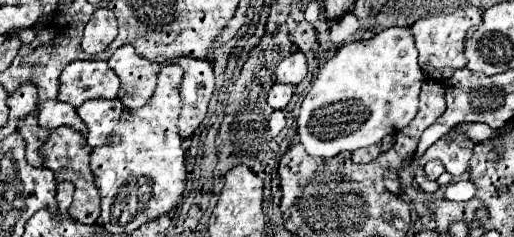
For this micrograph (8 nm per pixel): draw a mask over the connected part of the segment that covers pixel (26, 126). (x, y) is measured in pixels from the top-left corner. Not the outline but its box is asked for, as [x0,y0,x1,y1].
[18,113,50,167]

